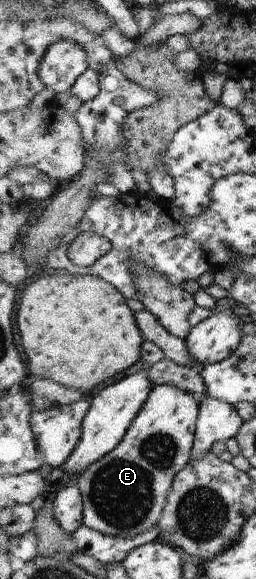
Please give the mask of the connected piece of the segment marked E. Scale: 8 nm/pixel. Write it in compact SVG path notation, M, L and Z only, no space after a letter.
M173 384L156 386L123 442L76 478L84 496L85 525L111 536L137 538L160 524L178 474L194 458L202 402Z

